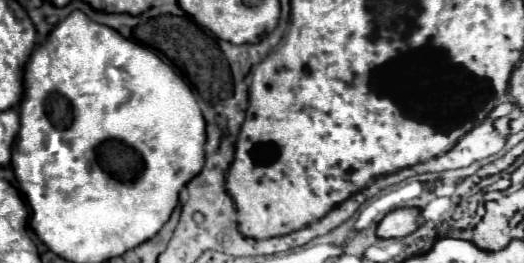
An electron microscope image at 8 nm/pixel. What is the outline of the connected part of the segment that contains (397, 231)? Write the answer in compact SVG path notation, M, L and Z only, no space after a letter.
M397 209L387 213L377 225L377 237L405 237L417 229L419 209Z

